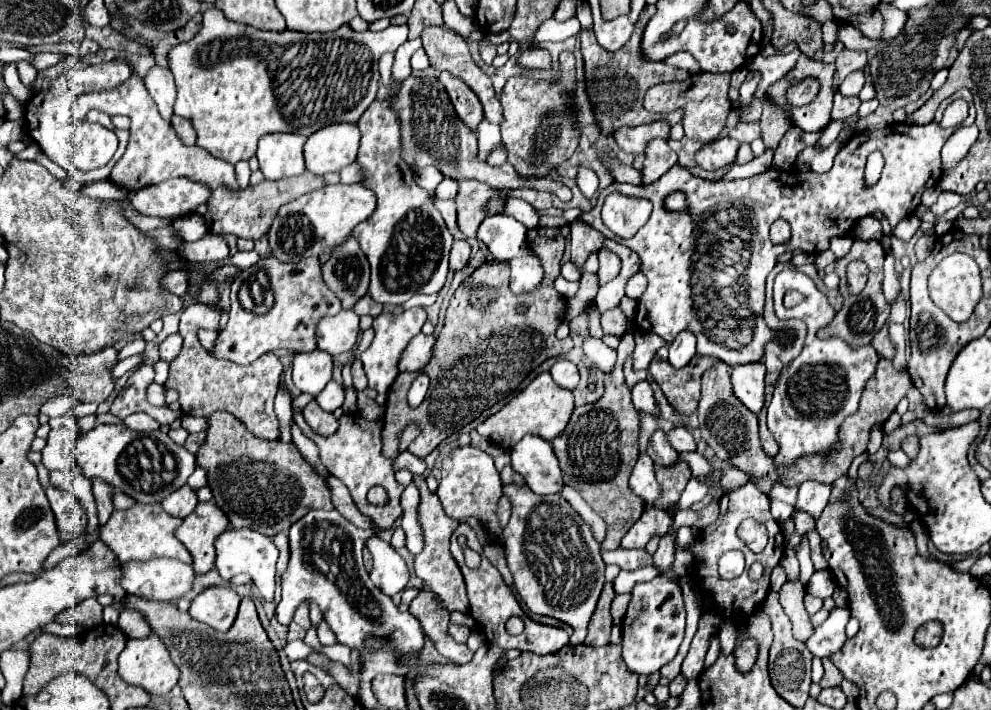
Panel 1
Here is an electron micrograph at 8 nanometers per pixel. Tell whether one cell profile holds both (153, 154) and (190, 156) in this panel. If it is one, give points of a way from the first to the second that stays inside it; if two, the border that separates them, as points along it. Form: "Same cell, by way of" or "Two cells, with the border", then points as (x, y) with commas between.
Same cell, by way of (172, 151)

